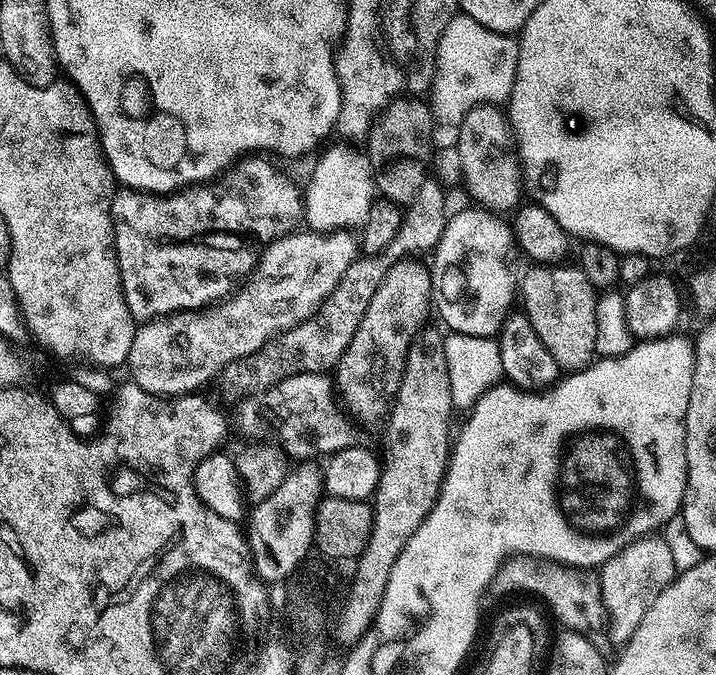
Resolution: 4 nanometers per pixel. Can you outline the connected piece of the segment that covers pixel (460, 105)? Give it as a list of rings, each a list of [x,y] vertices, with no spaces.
[[[463,14],[452,16],[436,44],[436,73],[430,89],[433,121],[452,130],[479,104],[503,105],[512,93],[519,49],[515,35],[490,30]]]

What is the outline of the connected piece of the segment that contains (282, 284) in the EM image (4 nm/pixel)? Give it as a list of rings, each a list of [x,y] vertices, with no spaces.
[[[297,230],[273,240],[265,248],[256,267],[252,269],[252,275],[235,289],[234,294],[211,306],[174,312],[153,318],[137,327],[126,361],[126,369],[128,368],[129,374],[132,375],[129,376],[131,383],[137,384],[152,396],[165,398],[186,396],[200,390],[203,384],[208,384],[211,380],[213,383],[227,364],[254,354],[277,332],[290,330],[295,324],[313,316],[322,306],[324,299],[332,293],[334,286],[338,286],[342,274],[346,274],[357,255],[357,239],[347,231],[325,234]]]

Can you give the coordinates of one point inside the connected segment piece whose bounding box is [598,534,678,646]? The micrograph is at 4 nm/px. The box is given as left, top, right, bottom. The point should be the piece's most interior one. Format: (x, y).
(630, 581)

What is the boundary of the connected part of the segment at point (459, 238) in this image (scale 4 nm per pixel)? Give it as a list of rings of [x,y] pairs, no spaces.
[[[468,206],[465,212],[456,212],[447,217],[444,233],[442,238],[436,243],[436,247],[430,256],[430,267],[432,269],[432,302],[434,305],[435,315],[440,315],[440,320],[445,324],[448,332],[461,332],[462,334],[470,334],[471,336],[491,336],[495,337],[500,331],[500,327],[504,325],[504,320],[510,314],[513,307],[512,299],[515,301],[518,296],[518,280],[514,275],[512,277],[512,268],[508,265],[508,255],[511,254],[512,248],[514,252],[514,232],[510,227],[509,221],[501,218],[495,212],[489,212],[479,206]]]

